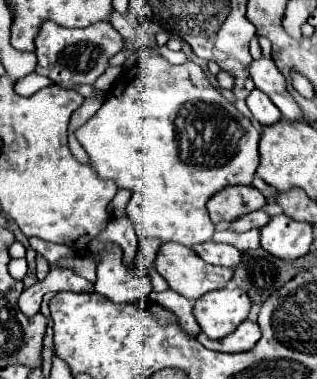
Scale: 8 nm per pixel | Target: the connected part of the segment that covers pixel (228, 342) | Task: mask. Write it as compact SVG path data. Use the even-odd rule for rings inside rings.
M245 320L241 322L231 334L227 334L225 338L221 340L211 340L207 334L199 334L197 340L209 348L209 350L217 350L217 352L245 352L245 350L251 350L257 340L261 338L261 330L259 330L259 324L251 322L251 320Z

